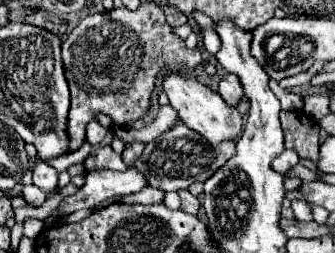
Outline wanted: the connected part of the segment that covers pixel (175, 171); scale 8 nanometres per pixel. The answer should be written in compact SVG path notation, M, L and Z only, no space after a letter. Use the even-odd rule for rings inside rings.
M178 123L168 133L160 135L156 141L148 143L142 157L134 163L134 167L146 177L146 183L154 189L160 189L164 193L168 191L180 191L188 189L196 181L206 181L216 173L218 167L222 167L230 155L236 153L236 141L226 141L224 147L212 147L204 137L200 137L196 131L188 129L184 123ZM232 145L232 153L224 153L222 149Z

